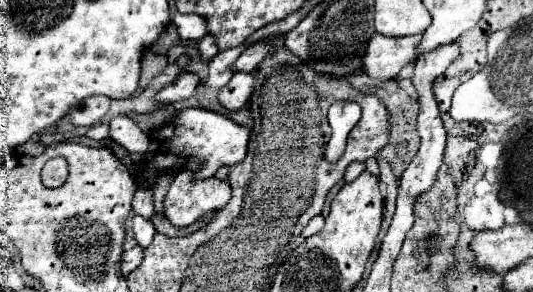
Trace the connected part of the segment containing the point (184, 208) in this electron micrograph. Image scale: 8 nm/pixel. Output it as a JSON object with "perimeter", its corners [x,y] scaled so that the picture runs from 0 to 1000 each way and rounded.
{"perimeter":[[[338,589],[311,678],[308,712],[315,753],[334,774],[356,774],[383,733],[417,712],[432,685],[432,630],[409,610],[386,610],[379,623],[360,623],[356,589]]]}

